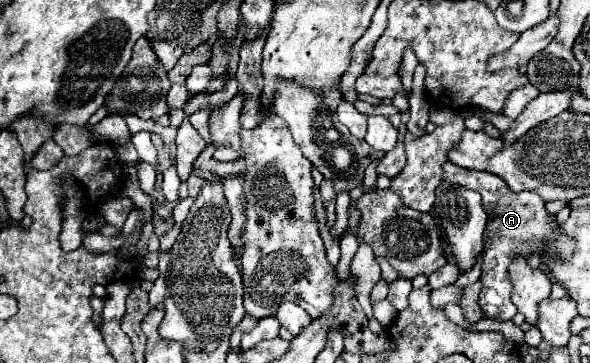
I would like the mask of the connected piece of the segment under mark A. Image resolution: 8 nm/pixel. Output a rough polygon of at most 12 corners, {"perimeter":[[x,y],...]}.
{"perimeter":[[447,161],[443,181],[473,189],[489,215],[481,263],[483,317],[509,321],[509,261],[569,257],[537,193]]}

